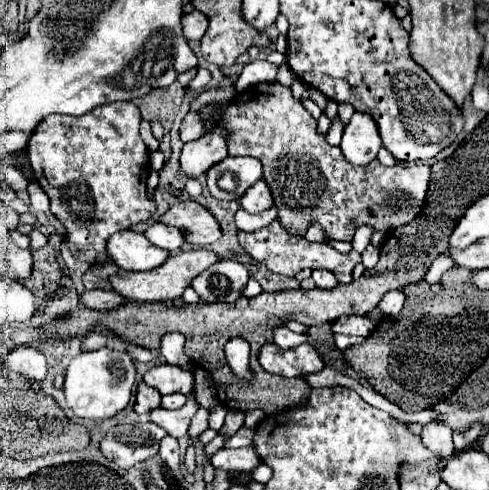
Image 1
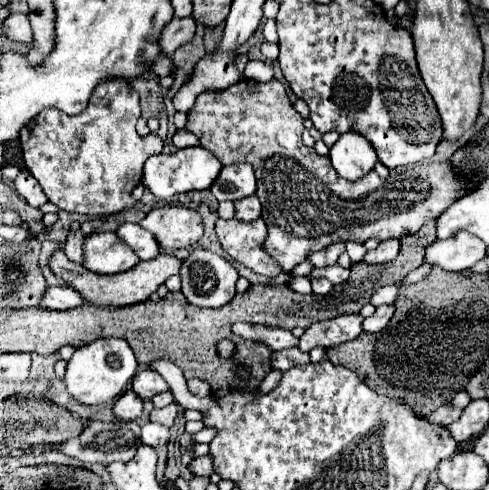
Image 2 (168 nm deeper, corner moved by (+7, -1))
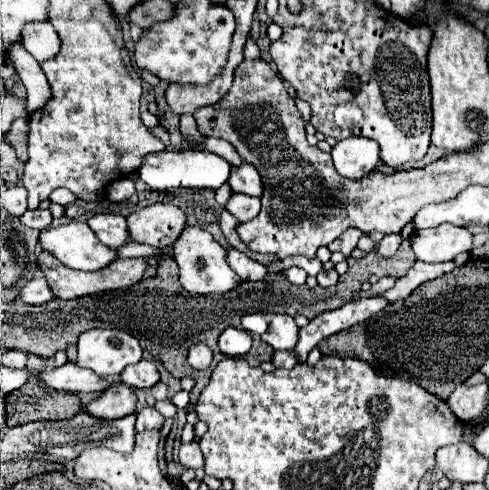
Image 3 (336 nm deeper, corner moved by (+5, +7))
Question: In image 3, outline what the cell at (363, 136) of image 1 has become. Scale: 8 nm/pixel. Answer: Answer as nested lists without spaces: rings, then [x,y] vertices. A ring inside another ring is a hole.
[[[350,136],[332,148],[334,168],[350,180],[360,180],[378,166],[378,144],[370,138]]]

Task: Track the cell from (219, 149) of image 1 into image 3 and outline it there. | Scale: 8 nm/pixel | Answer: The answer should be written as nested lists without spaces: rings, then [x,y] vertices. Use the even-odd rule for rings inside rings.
[[[162,150],[146,156],[140,168],[140,180],[144,180],[152,190],[164,192],[164,190],[174,190],[174,188],[220,188],[232,172],[232,166],[210,152],[200,152],[200,150]]]

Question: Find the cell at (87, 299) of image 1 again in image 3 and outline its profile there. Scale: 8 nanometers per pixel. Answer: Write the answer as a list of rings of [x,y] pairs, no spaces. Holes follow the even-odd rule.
[[[44,276],[32,278],[20,292],[20,300],[24,304],[46,304],[52,298],[56,298],[56,296],[54,296],[54,292],[48,286],[48,280]]]

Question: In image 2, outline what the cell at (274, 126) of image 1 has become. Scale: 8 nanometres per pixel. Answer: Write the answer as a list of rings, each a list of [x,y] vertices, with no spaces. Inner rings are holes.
[[[240,80],[232,88],[204,92],[198,96],[192,112],[188,112],[186,130],[200,138],[200,144],[210,150],[224,166],[236,162],[248,162],[254,166],[258,190],[256,196],[262,198],[264,222],[268,228],[268,236],[264,240],[264,252],[272,256],[284,272],[290,272],[294,266],[304,262],[312,252],[324,250],[332,242],[360,242],[364,244],[370,238],[388,240],[388,238],[404,238],[420,230],[426,220],[438,218],[444,210],[448,210],[456,200],[464,198],[470,192],[464,192],[464,180],[452,172],[452,164],[448,162],[432,162],[418,166],[414,174],[410,170],[392,172],[386,180],[382,180],[374,170],[368,172],[362,180],[348,182],[338,176],[328,158],[322,158],[314,152],[314,148],[306,148],[302,144],[302,116],[294,110],[292,102],[286,96],[286,88],[278,80],[270,82],[254,82]],[[332,194],[350,202],[350,206],[332,206]]]

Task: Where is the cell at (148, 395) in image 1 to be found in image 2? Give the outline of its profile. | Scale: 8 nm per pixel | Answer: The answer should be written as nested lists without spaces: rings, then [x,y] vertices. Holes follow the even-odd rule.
[[[126,390],[112,406],[114,418],[118,422],[130,422],[138,420],[142,416],[142,400],[134,390]]]

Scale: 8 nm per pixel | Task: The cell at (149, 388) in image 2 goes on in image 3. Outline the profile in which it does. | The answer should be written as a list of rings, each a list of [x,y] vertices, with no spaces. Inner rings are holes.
[[[140,360],[138,364],[132,364],[122,372],[122,382],[128,384],[130,388],[152,388],[154,384],[160,382],[160,372],[152,360]]]

